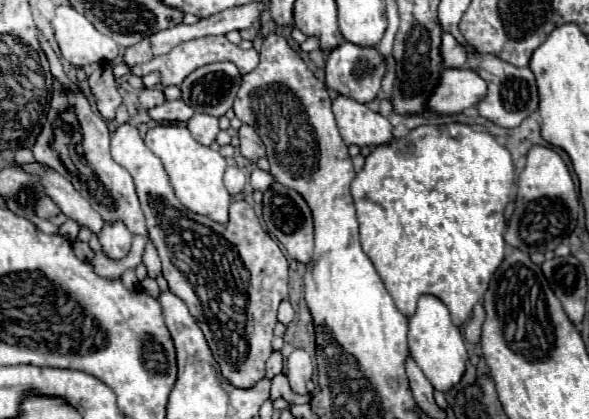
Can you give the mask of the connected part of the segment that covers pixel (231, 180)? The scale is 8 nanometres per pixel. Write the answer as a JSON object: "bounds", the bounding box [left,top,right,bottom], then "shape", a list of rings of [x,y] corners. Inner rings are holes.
{"bounds":[225,167,247,195],"shape":[[[227,167],[225,171],[225,187],[231,195],[239,195],[245,187],[245,181],[247,177],[243,175],[243,171],[239,167]]]}

